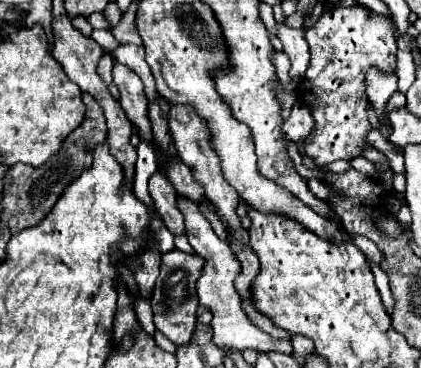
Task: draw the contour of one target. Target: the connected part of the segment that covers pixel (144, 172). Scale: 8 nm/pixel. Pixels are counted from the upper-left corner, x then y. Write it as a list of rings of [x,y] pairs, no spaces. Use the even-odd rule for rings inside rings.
[[[141,140],[137,147],[137,161],[133,183],[134,194],[146,205],[153,206],[153,200],[148,191],[148,181],[158,170],[157,159],[153,148],[146,141]]]

